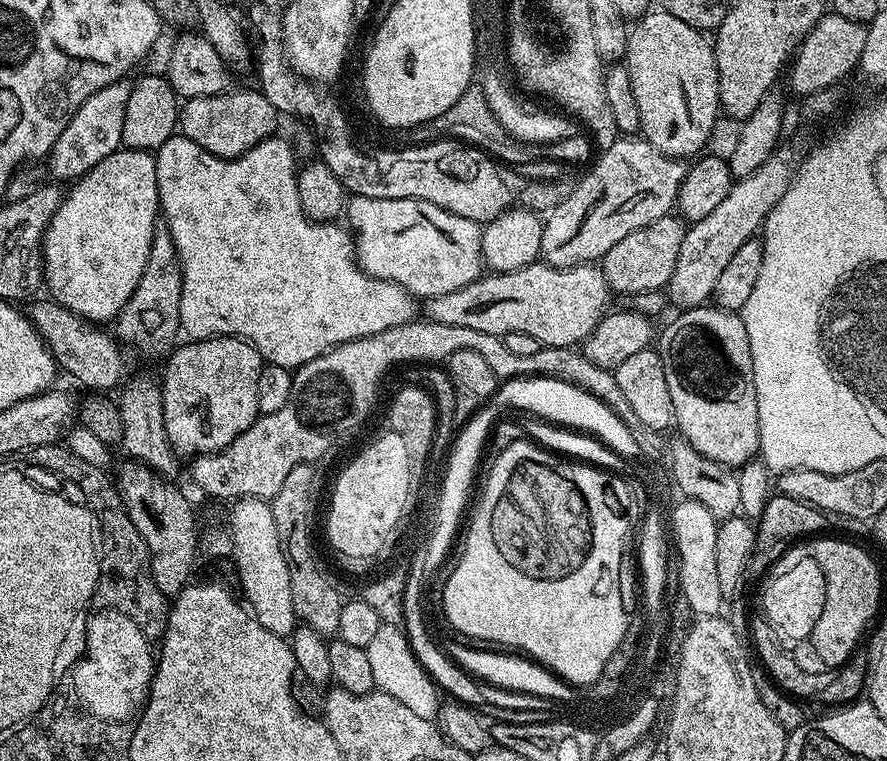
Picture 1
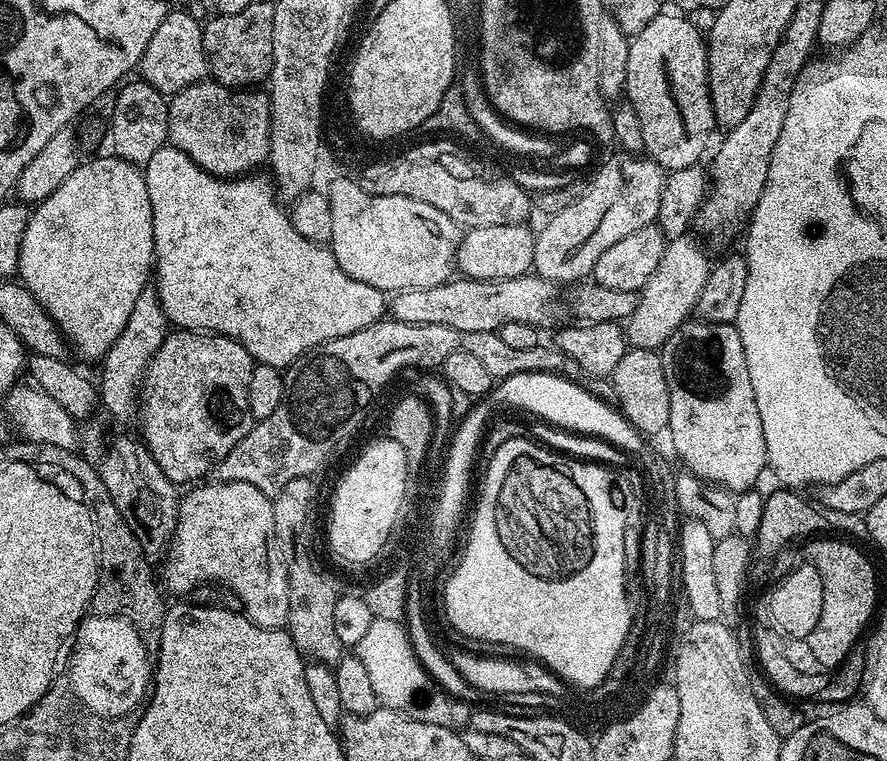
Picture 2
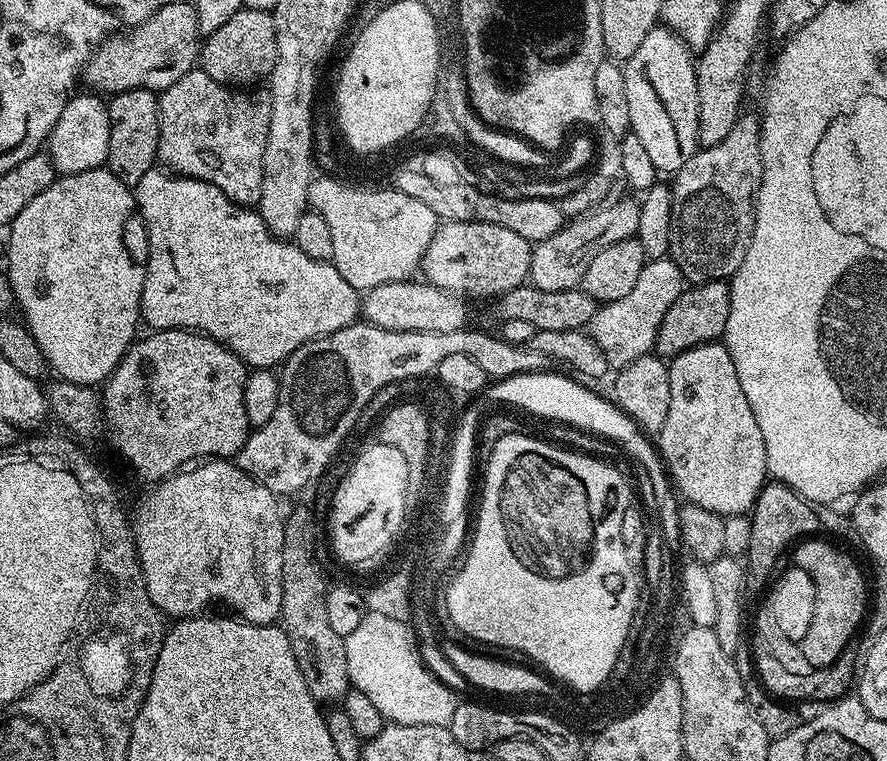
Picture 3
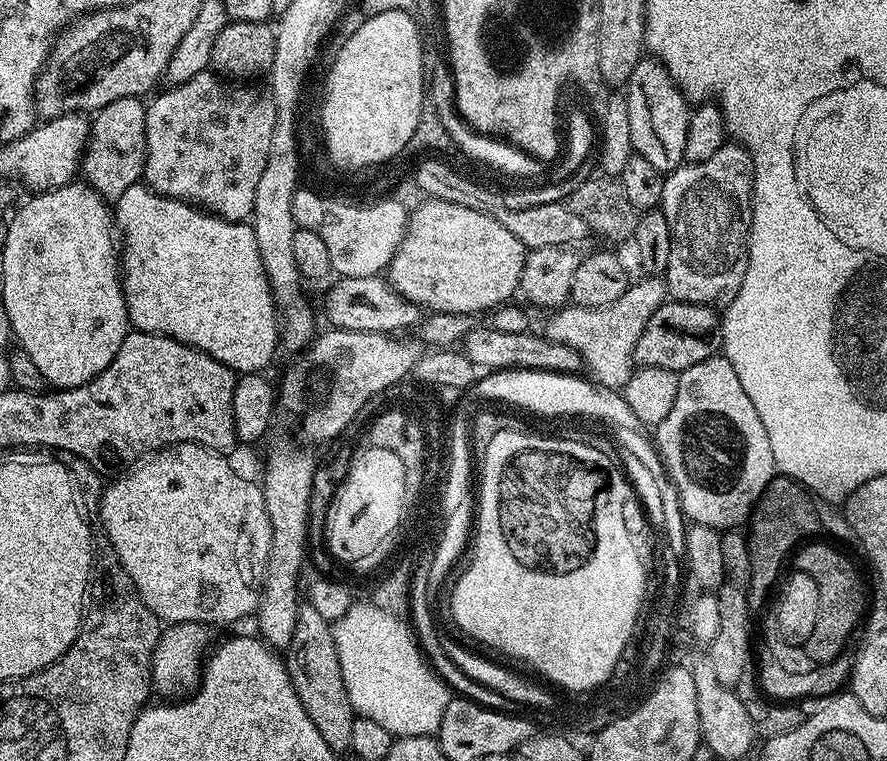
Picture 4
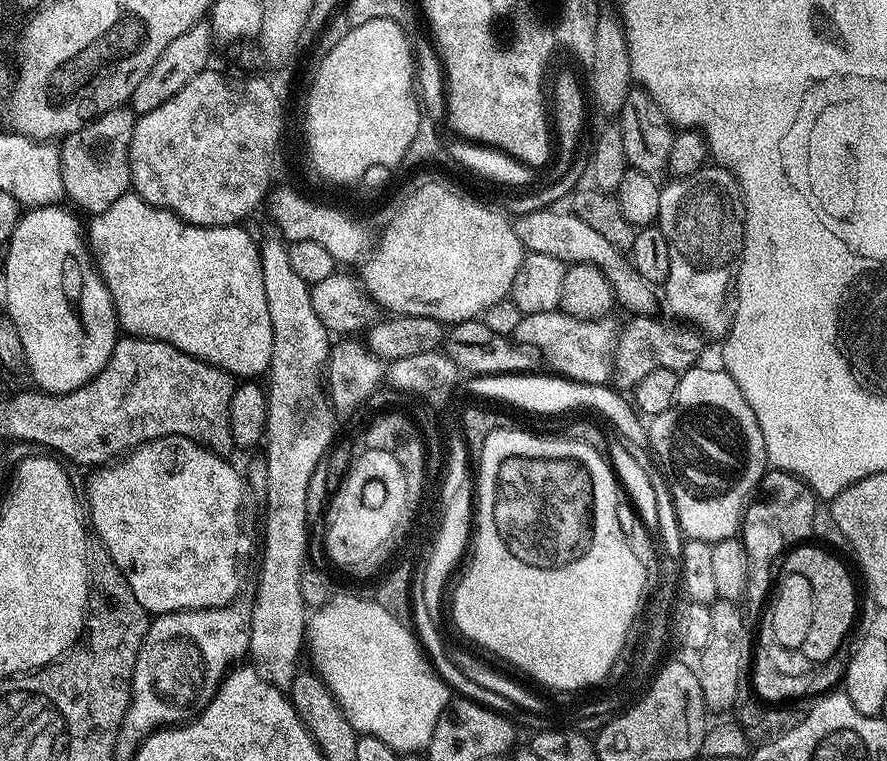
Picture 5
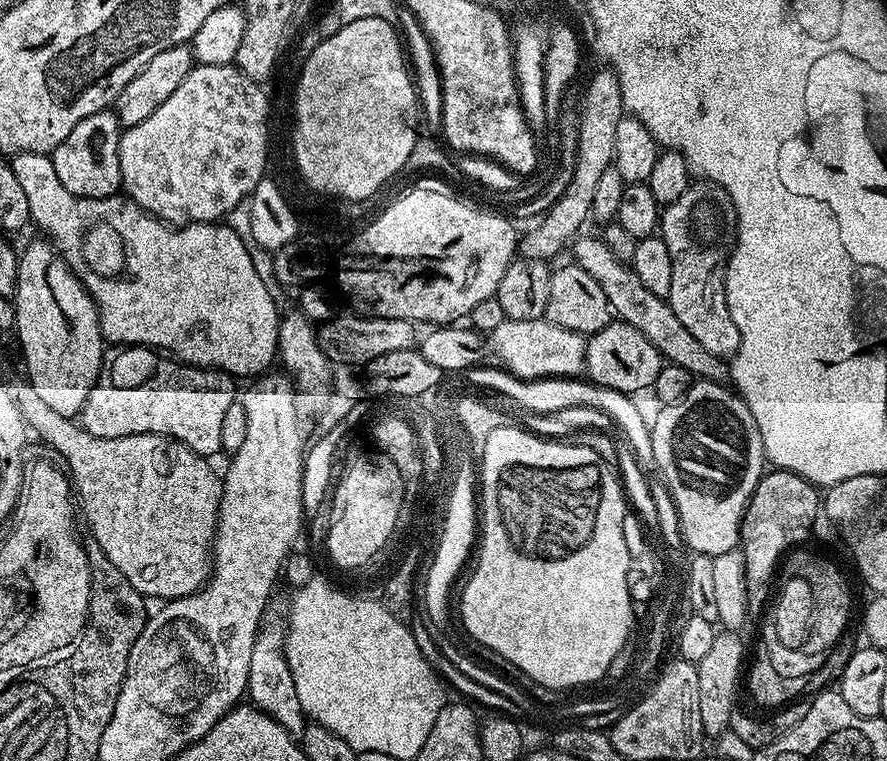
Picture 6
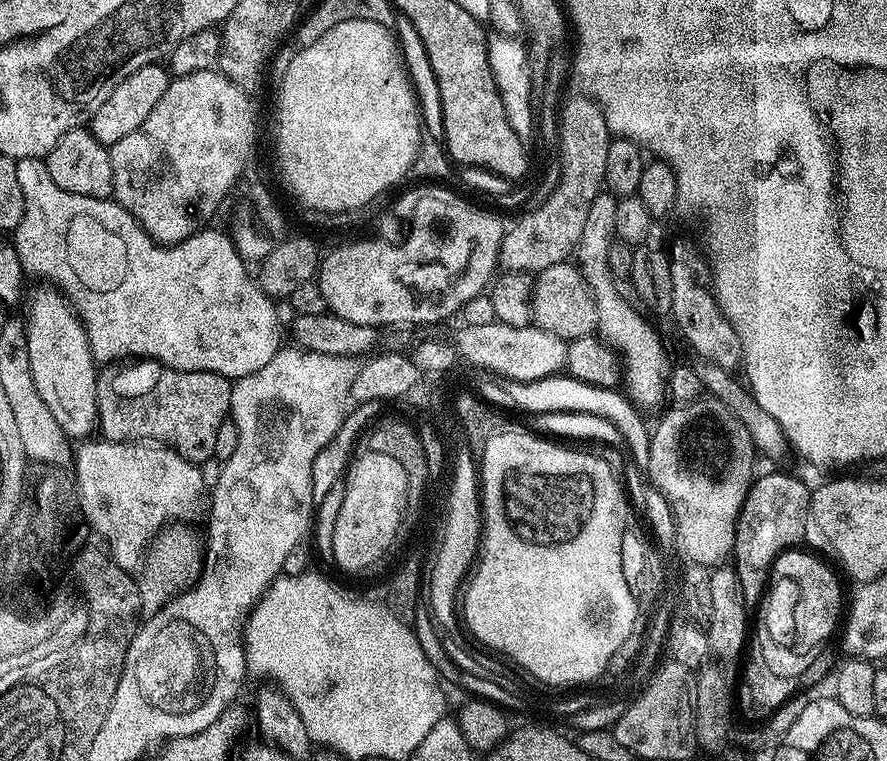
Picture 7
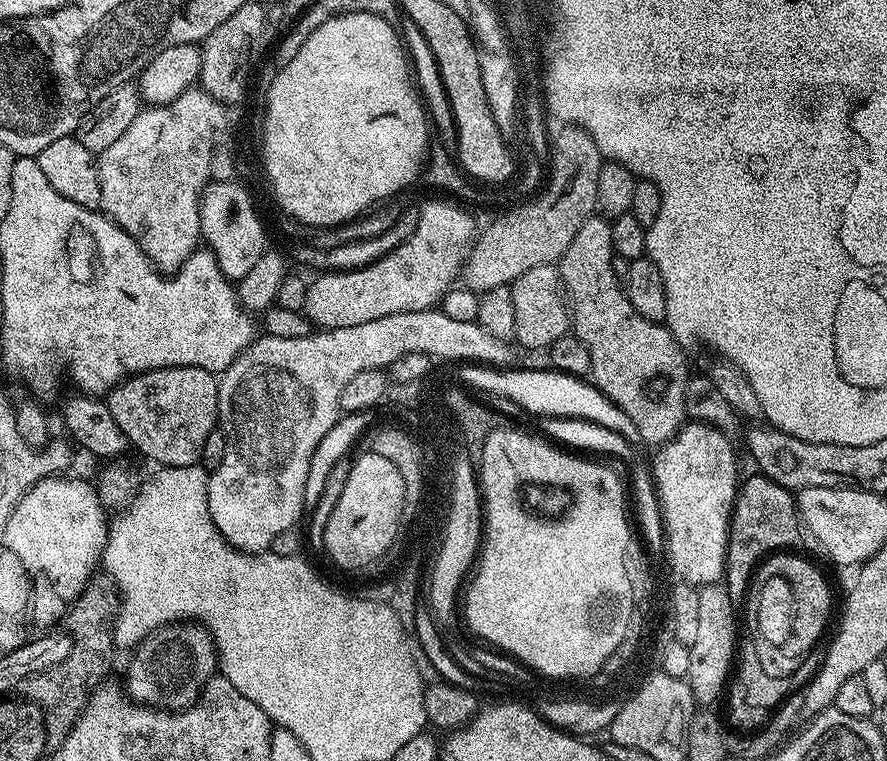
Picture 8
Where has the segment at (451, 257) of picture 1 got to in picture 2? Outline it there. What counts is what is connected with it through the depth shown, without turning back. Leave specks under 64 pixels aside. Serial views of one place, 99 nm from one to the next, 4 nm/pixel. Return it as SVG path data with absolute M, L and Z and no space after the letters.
M372 195L372 200L348 200L348 216L356 216L356 228L340 228L340 236L331 236L329 245L335 260L350 278L366 282L385 294L438 286L453 279L463 231L452 218L442 214L434 206L402 195Z

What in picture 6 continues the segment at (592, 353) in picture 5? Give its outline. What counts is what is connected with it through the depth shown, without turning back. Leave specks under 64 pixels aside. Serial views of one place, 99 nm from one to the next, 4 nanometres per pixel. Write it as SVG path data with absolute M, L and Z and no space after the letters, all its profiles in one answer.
M547 318L542 320L504 320L490 334L490 352L497 356L499 363L514 376L523 380L538 380L541 377L576 378L584 372L584 346L586 340L581 333L571 332L557 324L551 324Z

